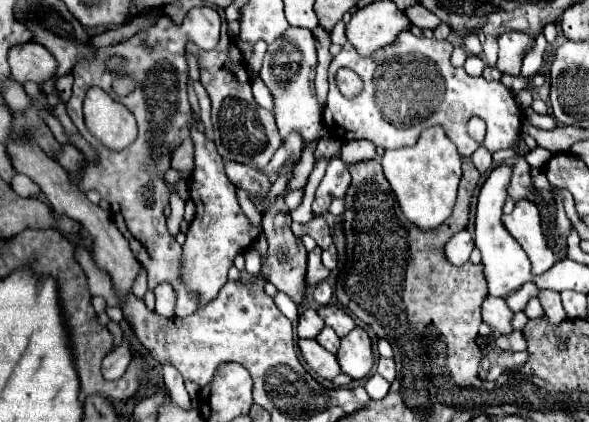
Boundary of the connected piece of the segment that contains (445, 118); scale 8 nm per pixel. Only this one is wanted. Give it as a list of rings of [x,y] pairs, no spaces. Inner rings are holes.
[[[401,31],[391,45],[385,45],[367,57],[357,53],[357,49],[351,43],[345,43],[341,53],[335,55],[329,65],[329,97],[327,97],[327,105],[325,105],[327,113],[323,109],[323,119],[325,119],[327,131],[341,141],[369,139],[375,145],[381,145],[383,149],[399,149],[405,145],[415,145],[417,137],[425,129],[429,129],[433,125],[443,125],[447,137],[459,149],[459,155],[467,159],[475,153],[475,149],[479,145],[467,135],[465,125],[471,115],[479,115],[487,123],[487,137],[483,141],[483,147],[489,153],[511,147],[513,139],[521,131],[521,109],[519,109],[513,93],[501,81],[495,87],[495,83],[491,83],[483,77],[467,75],[463,67],[453,67],[449,61],[451,51],[453,51],[451,41],[441,41],[437,37],[425,37],[425,35],[417,37],[411,31]],[[339,67],[349,67],[363,79],[363,91],[359,93],[359,97],[363,97],[363,99],[347,99],[341,95],[341,91],[335,85],[335,73]]]

